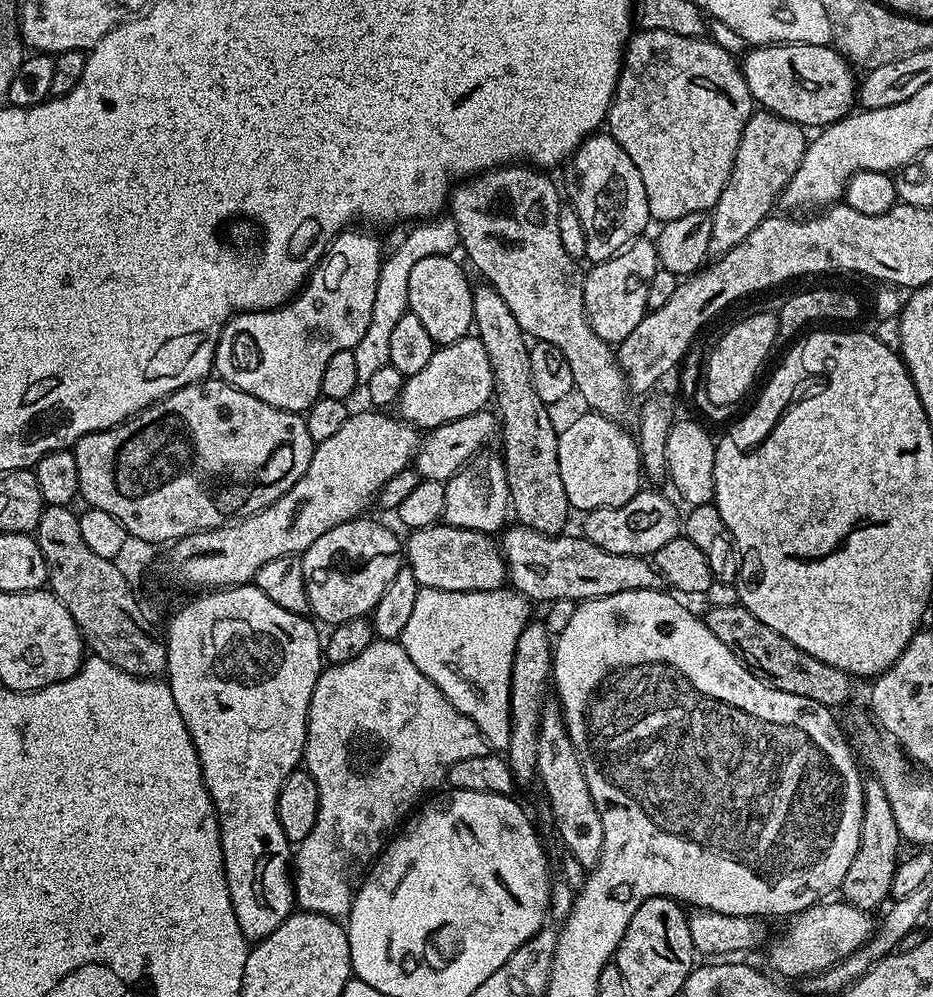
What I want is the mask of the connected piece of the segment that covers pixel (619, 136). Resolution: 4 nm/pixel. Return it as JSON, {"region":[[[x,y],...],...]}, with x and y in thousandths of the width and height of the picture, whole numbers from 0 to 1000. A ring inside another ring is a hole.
{"region":[[[686,30],[674,39],[673,46],[669,49],[669,60],[665,64],[665,77],[656,95],[656,105],[652,108],[650,132],[651,135],[660,139],[662,146],[667,146],[667,150],[671,150],[671,154],[675,154],[675,162],[680,162],[680,166],[684,166],[684,175],[688,175],[688,187],[692,187],[695,216],[700,222],[721,221],[731,219],[731,215],[759,213],[766,209],[770,199],[782,179],[782,171],[787,166],[787,154],[791,154],[795,130],[800,130],[800,122],[806,117],[807,111],[808,101],[800,86],[800,78],[790,57],[779,53],[762,39],[718,34],[714,30],[697,30],[696,32]]]}

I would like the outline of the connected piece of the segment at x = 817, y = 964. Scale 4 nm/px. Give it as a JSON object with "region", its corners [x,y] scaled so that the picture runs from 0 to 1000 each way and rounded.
{"region":[[[880,905],[871,907],[869,911],[856,916],[848,924],[849,927],[832,944],[827,947],[827,952],[823,955],[823,963],[837,975],[840,979],[857,979],[856,981],[865,981],[885,973],[890,969],[894,969],[898,965],[902,965],[902,961],[911,961],[911,957],[915,957],[915,953],[926,950],[930,946],[937,934],[936,920],[924,912],[917,911],[908,905],[899,905],[900,907],[887,907],[892,905]]]}

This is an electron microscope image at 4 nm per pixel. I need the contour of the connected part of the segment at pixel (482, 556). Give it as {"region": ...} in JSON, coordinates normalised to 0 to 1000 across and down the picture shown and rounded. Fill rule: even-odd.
{"region":[[[475,524],[461,529],[443,531],[433,544],[436,569],[445,578],[449,589],[482,592],[483,594],[524,594],[537,590],[543,583],[543,566],[539,553],[526,537],[503,530],[482,529]]]}

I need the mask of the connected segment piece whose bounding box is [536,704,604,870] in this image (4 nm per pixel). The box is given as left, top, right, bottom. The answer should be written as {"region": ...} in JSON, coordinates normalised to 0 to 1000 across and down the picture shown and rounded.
{"region":[[[592,706],[584,707],[579,717],[579,739],[577,740],[577,764],[574,765],[577,786],[583,789],[582,797],[592,809],[595,834],[600,835],[600,843],[609,850],[609,855],[626,870],[638,871],[647,852],[647,834],[641,808],[632,800],[632,788],[628,788],[628,776],[624,772],[622,757],[617,755],[615,744],[606,728],[603,713]]]}

